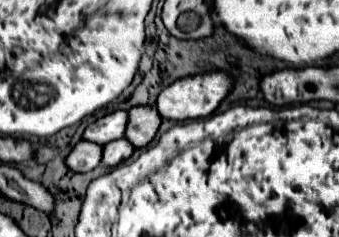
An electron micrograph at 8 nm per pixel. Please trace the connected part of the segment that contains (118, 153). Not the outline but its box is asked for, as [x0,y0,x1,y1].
[101,138,133,168]

